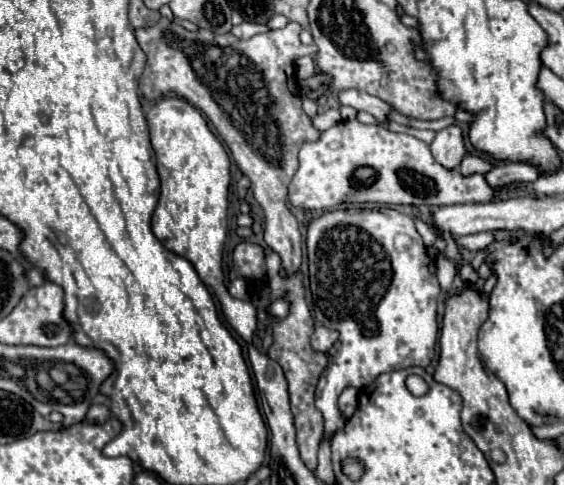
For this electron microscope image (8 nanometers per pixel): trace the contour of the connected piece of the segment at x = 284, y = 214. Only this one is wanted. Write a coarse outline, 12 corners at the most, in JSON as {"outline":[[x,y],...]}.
{"outline":[[167,17],[135,29],[141,95],[209,117],[293,275],[287,185],[321,133],[299,23],[243,41]]}

